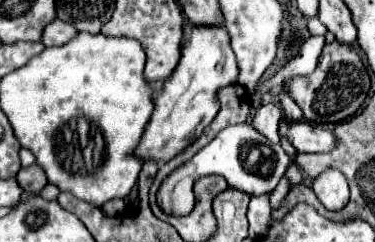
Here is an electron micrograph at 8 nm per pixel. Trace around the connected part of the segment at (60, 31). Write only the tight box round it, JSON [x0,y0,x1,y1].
[41,19,79,47]

